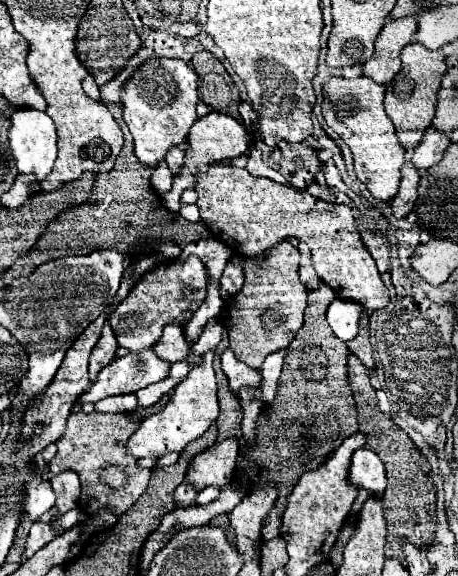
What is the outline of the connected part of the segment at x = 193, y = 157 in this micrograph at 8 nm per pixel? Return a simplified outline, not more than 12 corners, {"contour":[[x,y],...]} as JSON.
{"contour":[[209,112],[187,136],[185,166],[171,194],[193,188],[201,164],[245,154],[251,136],[241,120]]}

